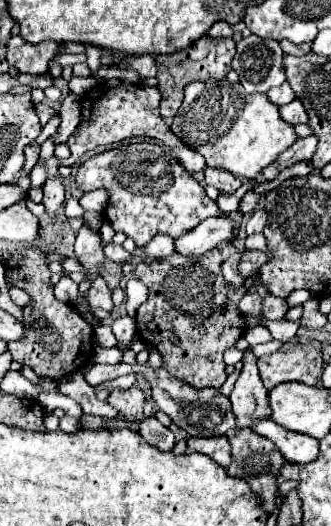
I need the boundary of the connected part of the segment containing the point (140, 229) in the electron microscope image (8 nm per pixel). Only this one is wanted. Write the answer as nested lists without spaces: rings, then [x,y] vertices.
[[[152,142],[130,144],[124,148],[112,148],[82,162],[76,172],[76,184],[82,192],[104,188],[108,192],[108,206],[104,210],[106,220],[116,232],[124,232],[144,246],[156,232],[164,232],[172,238],[180,238],[204,218],[220,216],[216,202],[210,200],[204,188],[184,172],[184,166],[162,146]]]

